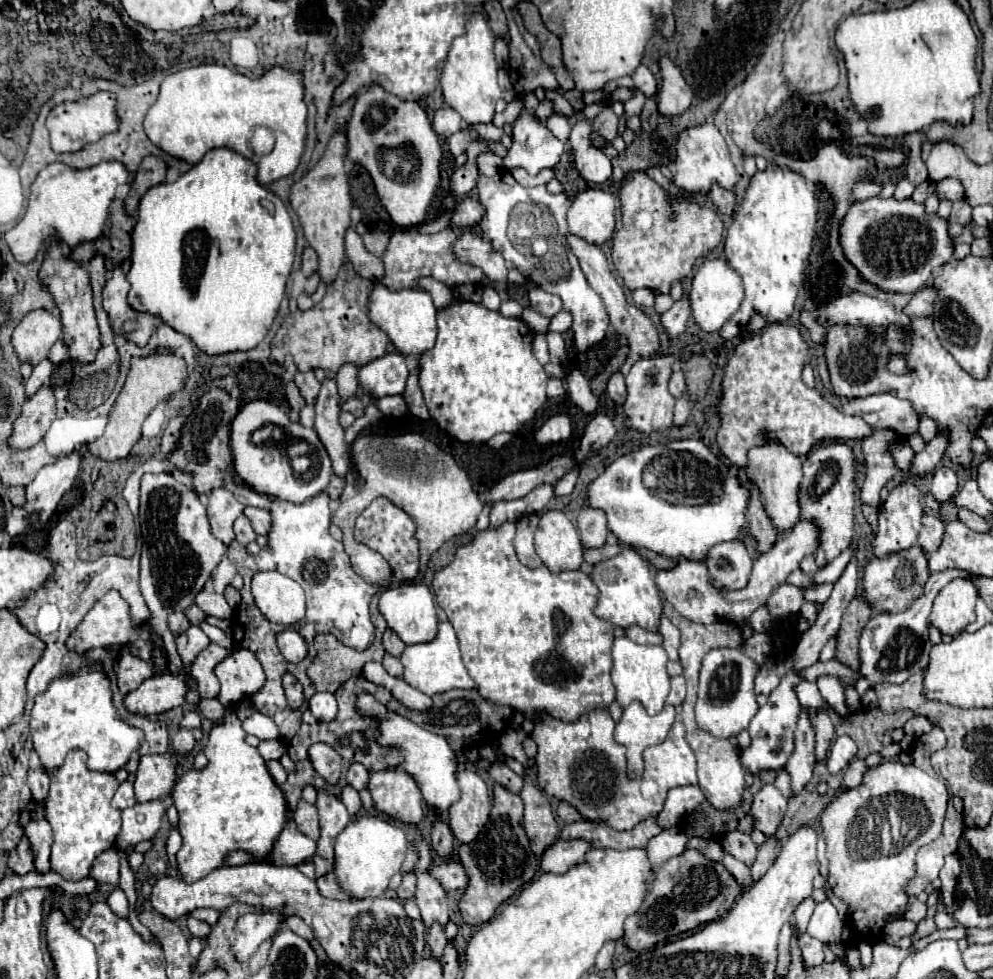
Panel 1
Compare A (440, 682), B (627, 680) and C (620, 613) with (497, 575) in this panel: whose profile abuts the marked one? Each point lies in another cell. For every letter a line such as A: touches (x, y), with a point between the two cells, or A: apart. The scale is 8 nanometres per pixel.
A: touches (461, 655)
B: touches (611, 670)
C: touches (597, 603)

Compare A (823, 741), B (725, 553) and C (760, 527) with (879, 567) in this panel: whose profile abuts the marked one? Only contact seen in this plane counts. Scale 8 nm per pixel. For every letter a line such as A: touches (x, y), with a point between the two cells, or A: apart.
A: apart
B: apart
C: apart

